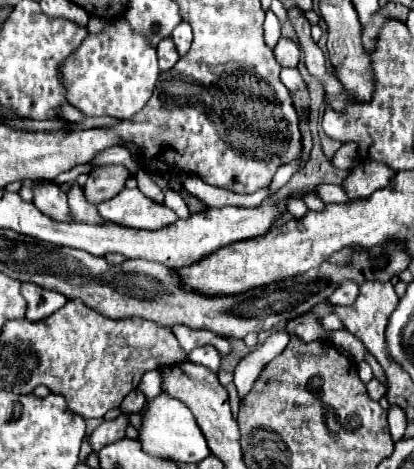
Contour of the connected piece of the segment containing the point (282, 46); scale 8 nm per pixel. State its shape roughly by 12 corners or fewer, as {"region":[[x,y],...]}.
{"region":[[280,39],[274,47],[282,67],[296,67],[302,51],[290,39]]}

